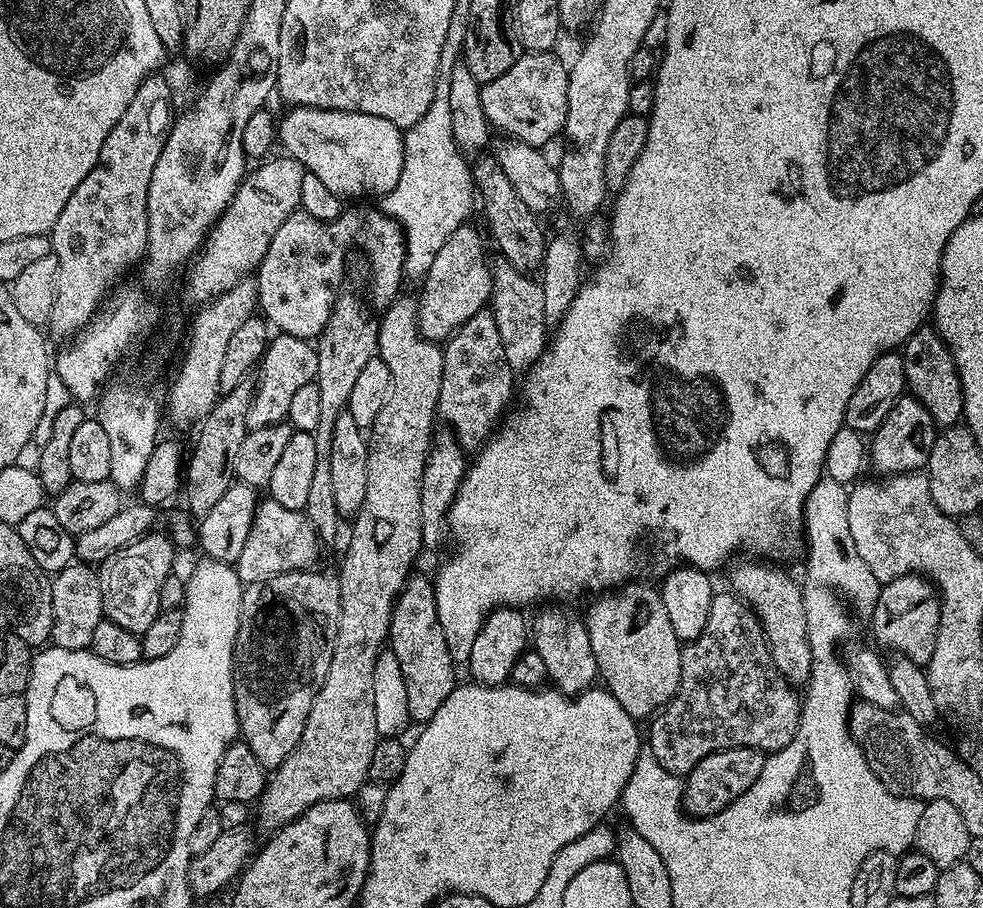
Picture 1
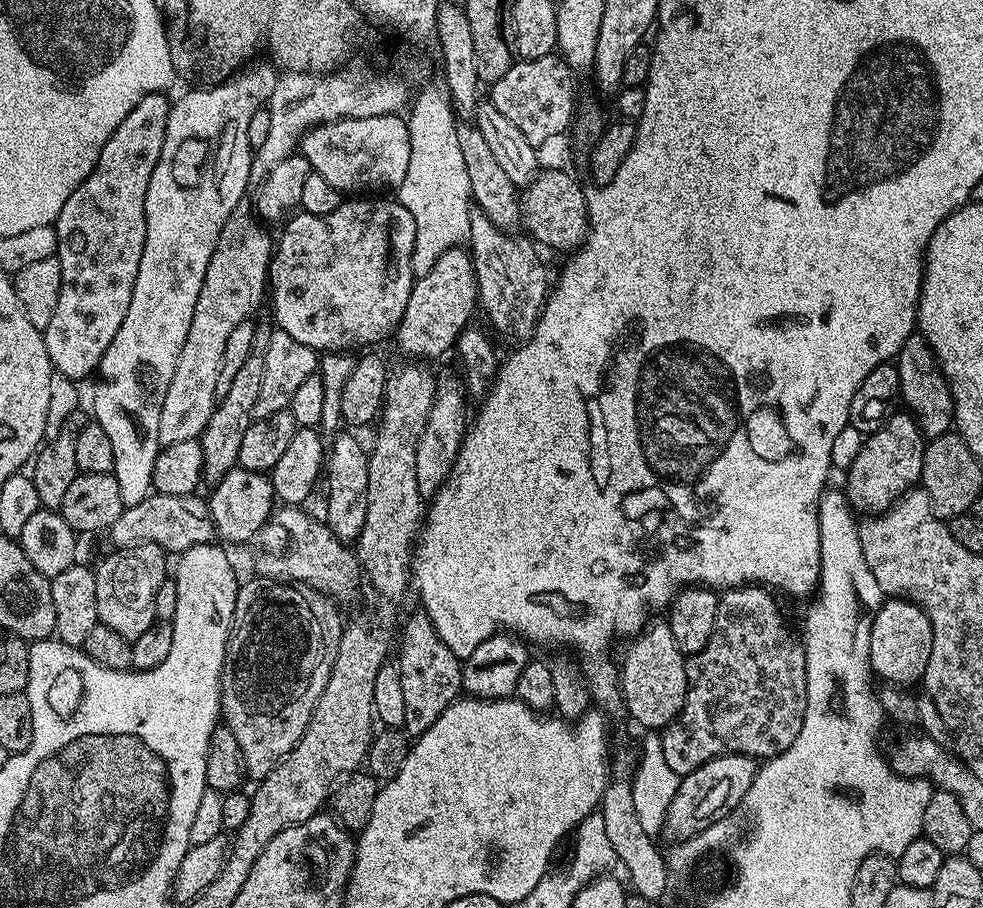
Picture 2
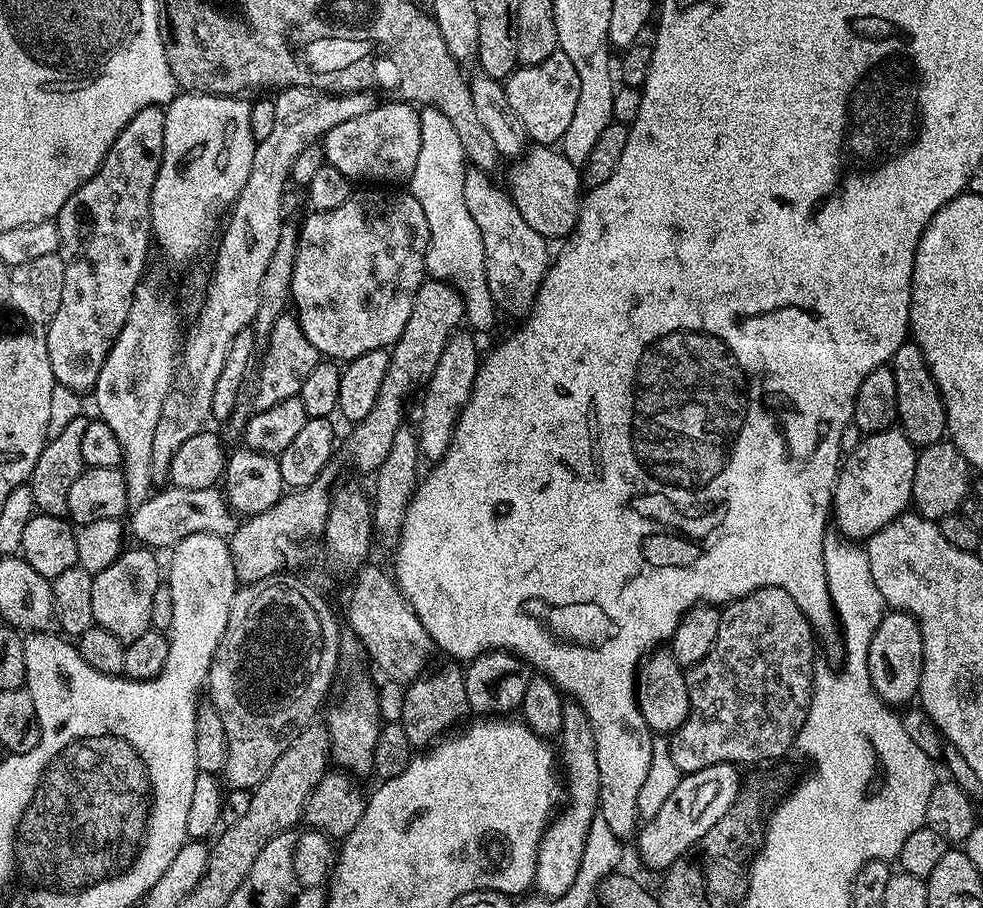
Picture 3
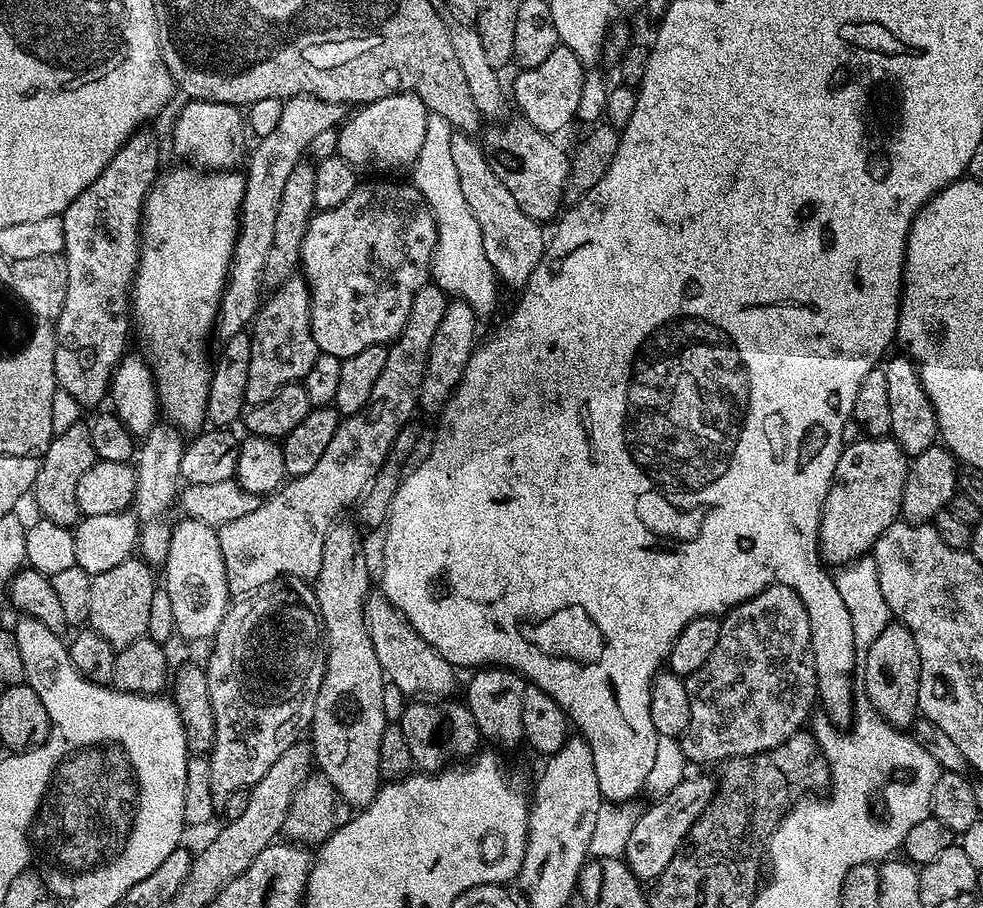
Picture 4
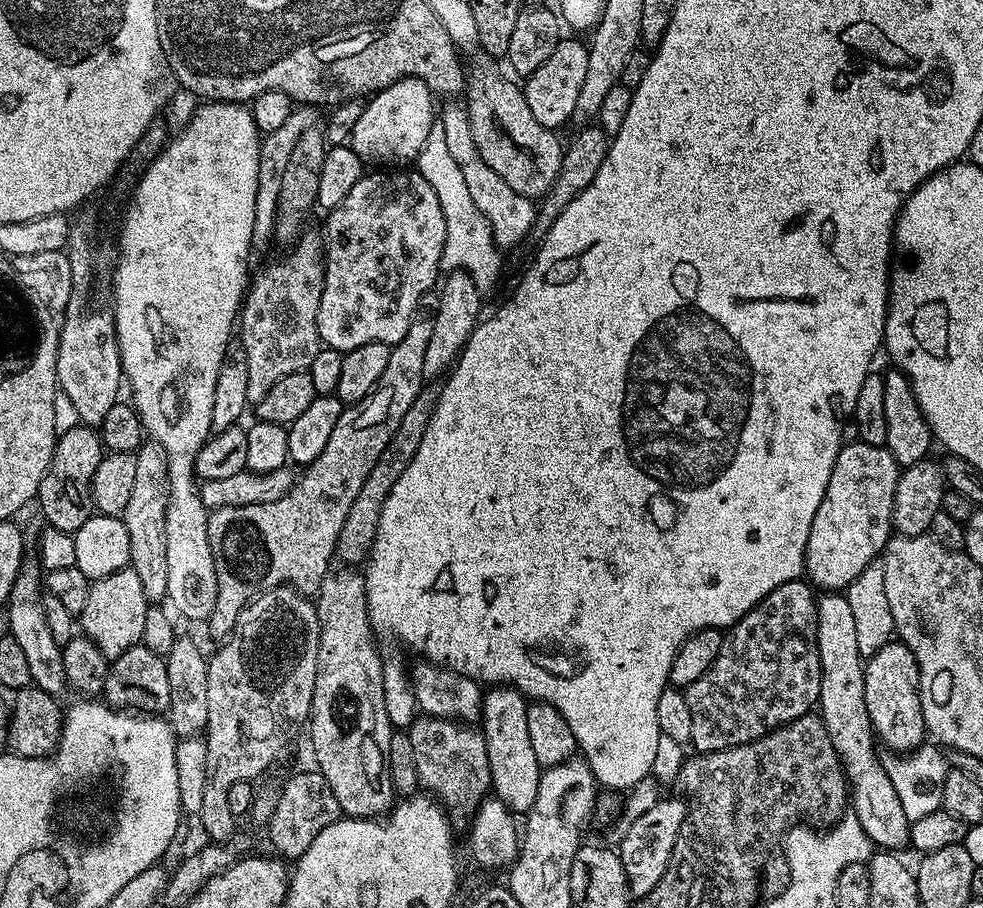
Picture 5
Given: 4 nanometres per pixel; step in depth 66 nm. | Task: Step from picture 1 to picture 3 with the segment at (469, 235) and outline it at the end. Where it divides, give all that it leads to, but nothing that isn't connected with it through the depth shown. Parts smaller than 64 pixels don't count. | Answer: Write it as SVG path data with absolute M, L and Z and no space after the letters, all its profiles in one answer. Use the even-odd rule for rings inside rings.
M425 279L416 291L414 306L410 310L410 319L406 322L406 330L390 348L390 366L386 370L386 378L382 381L382 390L378 390L378 402L374 402L374 410L366 414L366 418L355 421L351 425L352 433L348 441L343 441L342 448L348 451L348 460L356 464L360 472L375 473L386 460L386 454L393 445L394 434L405 423L404 403L416 383L434 374L434 366L438 366L438 358L442 358L442 350L452 333L461 327L465 319L466 309L460 290L445 280Z

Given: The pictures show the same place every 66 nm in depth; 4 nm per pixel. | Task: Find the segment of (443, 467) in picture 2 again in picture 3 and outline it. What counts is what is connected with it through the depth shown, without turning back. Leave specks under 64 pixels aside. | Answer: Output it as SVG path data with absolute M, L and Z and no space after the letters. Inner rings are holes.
M457 330L446 342L442 350L442 358L438 358L438 366L434 366L434 374L426 378L428 393L420 404L420 425L415 425L414 431L420 446L421 457L425 461L440 460L454 438L456 424L460 421L462 410L472 393L476 371L480 369L482 352L476 349L477 337L468 330Z

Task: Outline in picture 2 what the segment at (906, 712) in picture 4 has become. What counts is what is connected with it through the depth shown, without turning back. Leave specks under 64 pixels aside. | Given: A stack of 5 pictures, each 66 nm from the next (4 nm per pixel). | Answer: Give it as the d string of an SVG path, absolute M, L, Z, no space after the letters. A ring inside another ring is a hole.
M885 599L870 626L870 662L873 677L880 679L881 676L883 683L888 686L919 685L930 662L933 642L934 630L930 626L930 618L926 618L926 614L913 600Z

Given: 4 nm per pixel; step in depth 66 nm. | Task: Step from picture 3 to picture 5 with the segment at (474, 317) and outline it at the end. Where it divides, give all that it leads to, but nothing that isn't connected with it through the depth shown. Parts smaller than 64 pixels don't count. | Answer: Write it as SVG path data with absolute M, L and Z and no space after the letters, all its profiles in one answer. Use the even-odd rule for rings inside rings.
M438 120L433 121L429 137L416 157L417 171L434 187L438 195L439 205L442 206L443 217L446 219L446 242L443 243L443 258L441 267L445 271L468 272L470 278L478 286L482 294L488 291L500 280L501 249L497 247L492 237L491 224L474 206L474 198L470 198L470 189L462 178L462 170L447 149L446 134Z

